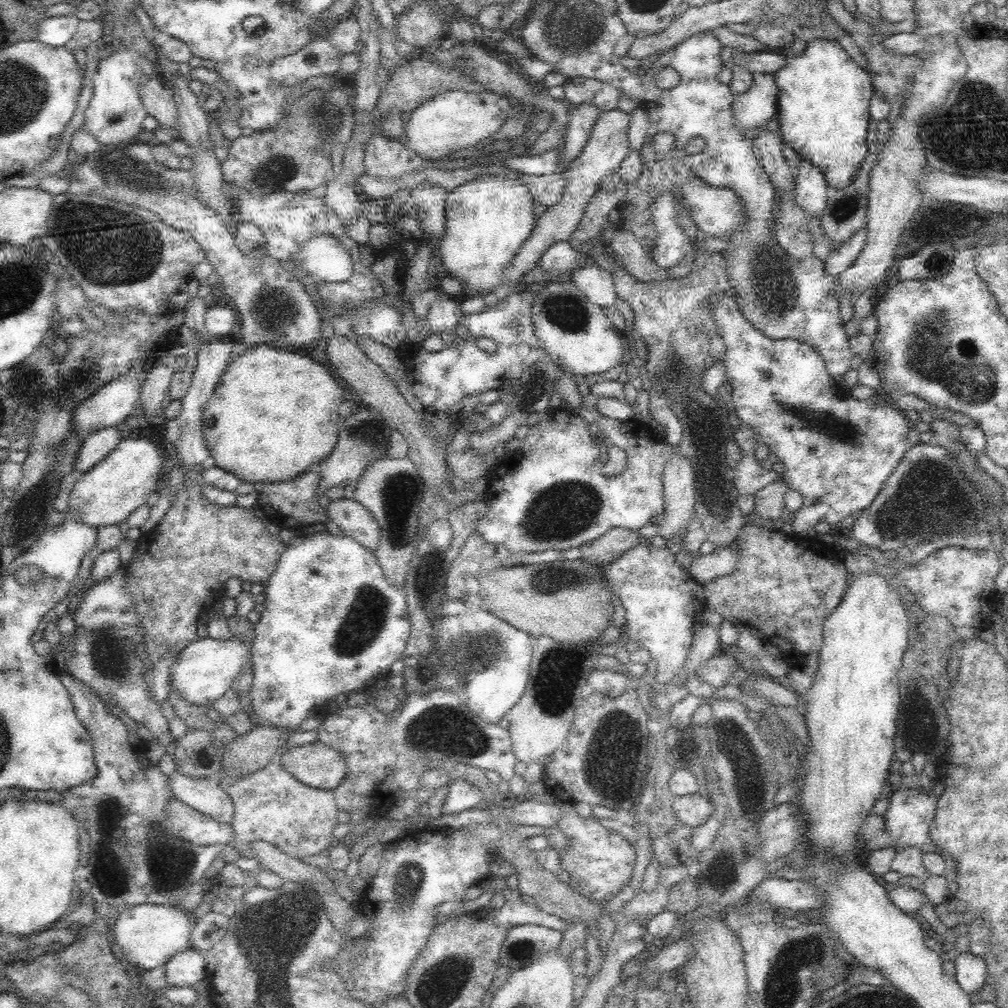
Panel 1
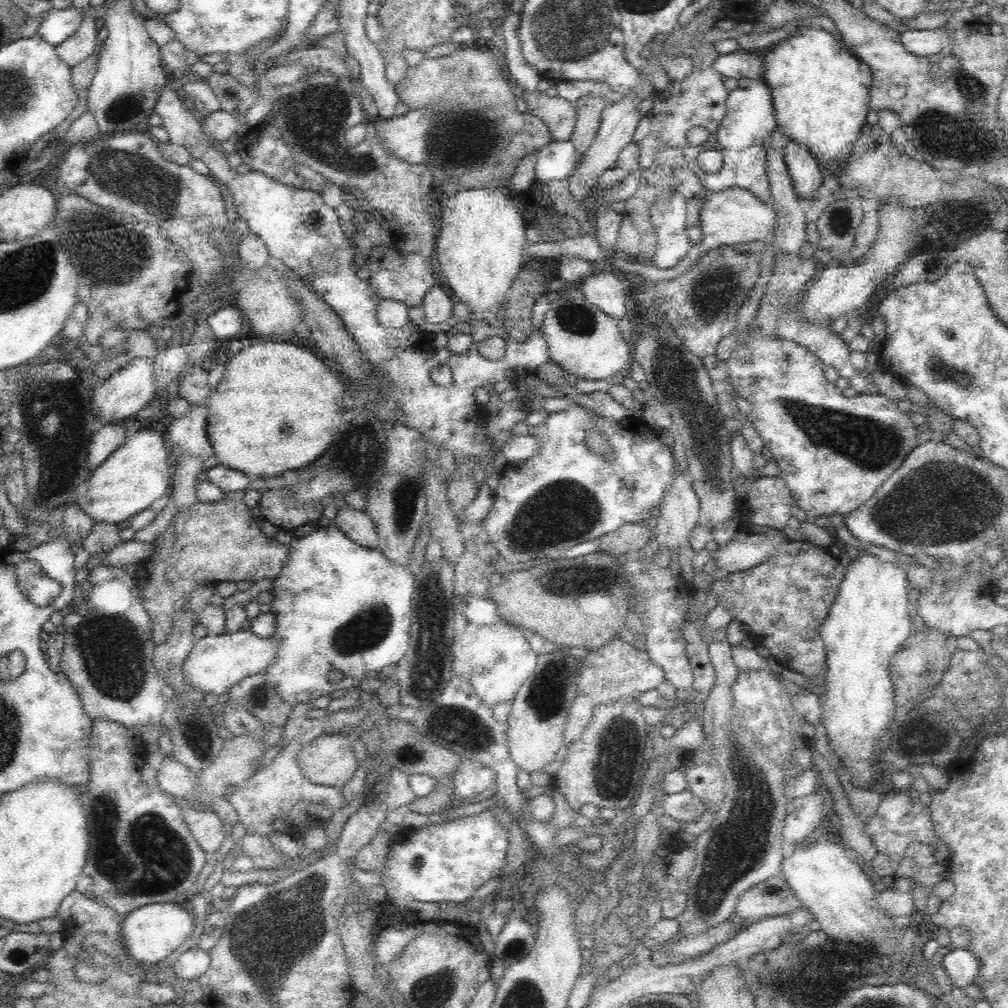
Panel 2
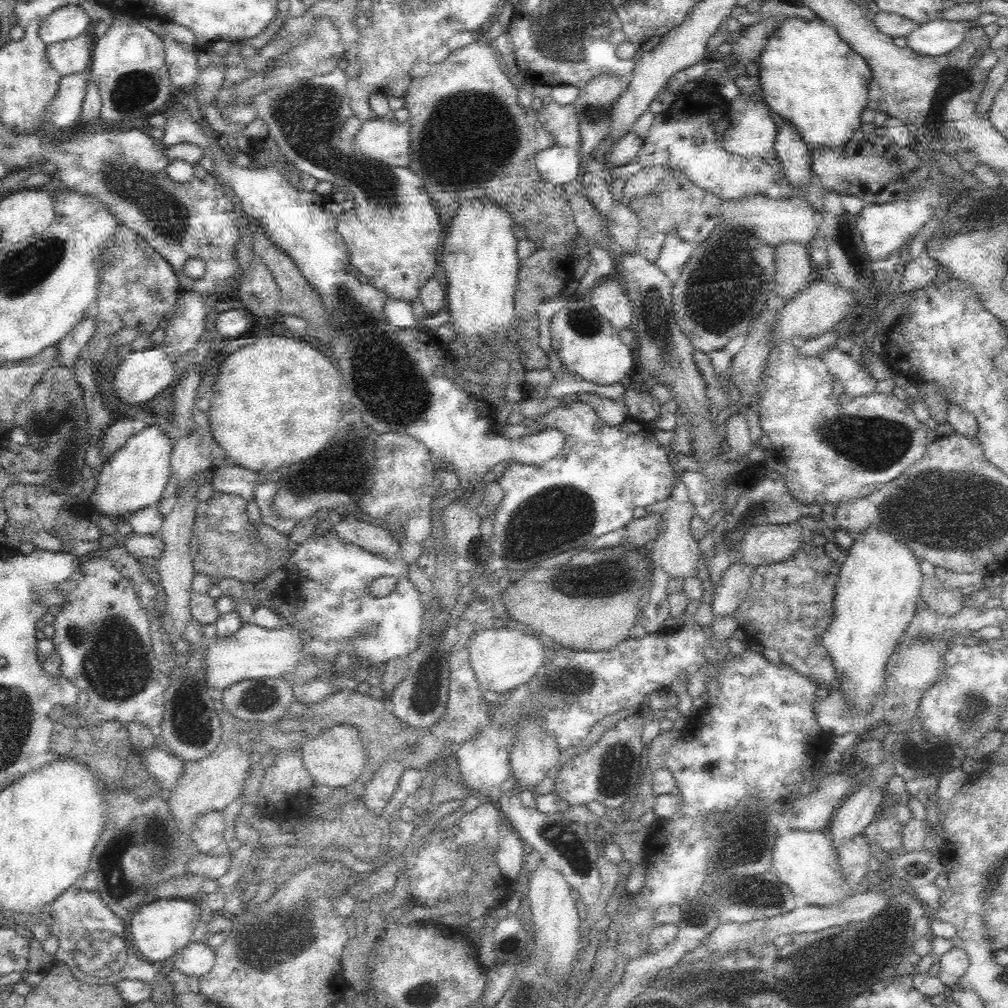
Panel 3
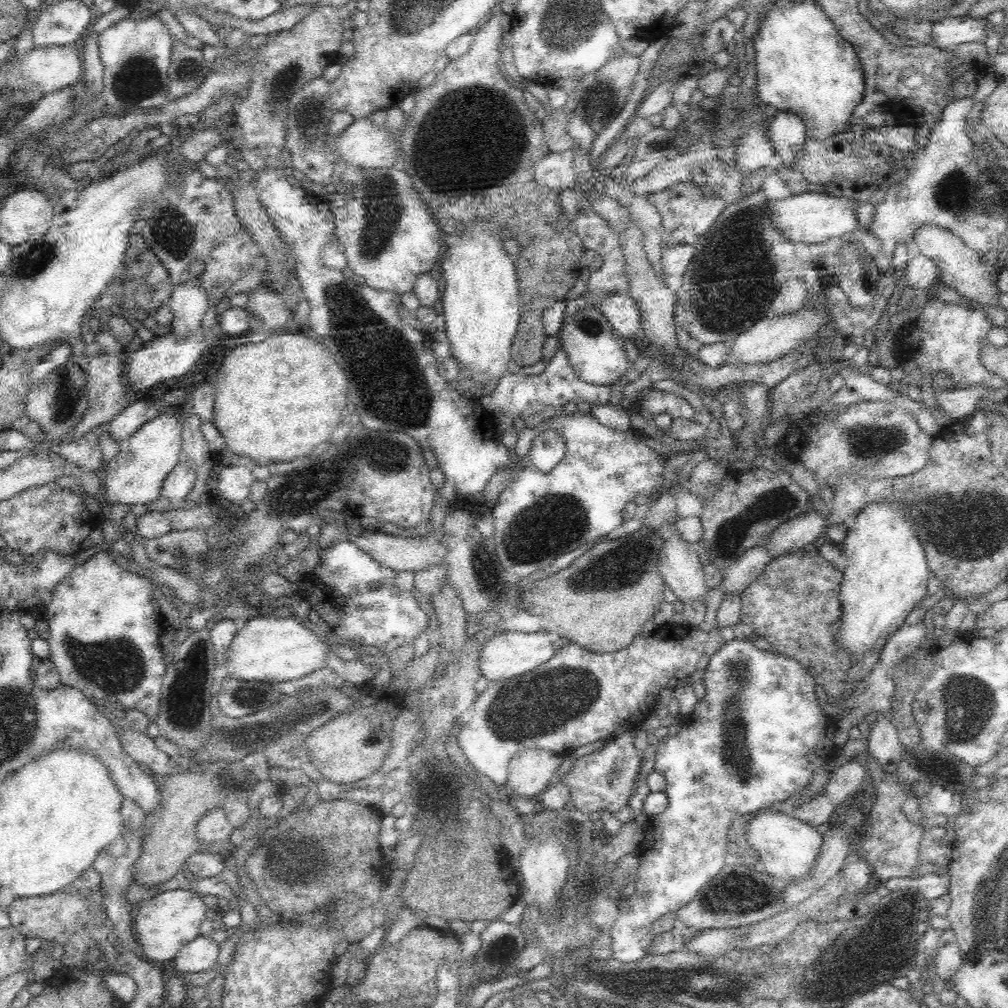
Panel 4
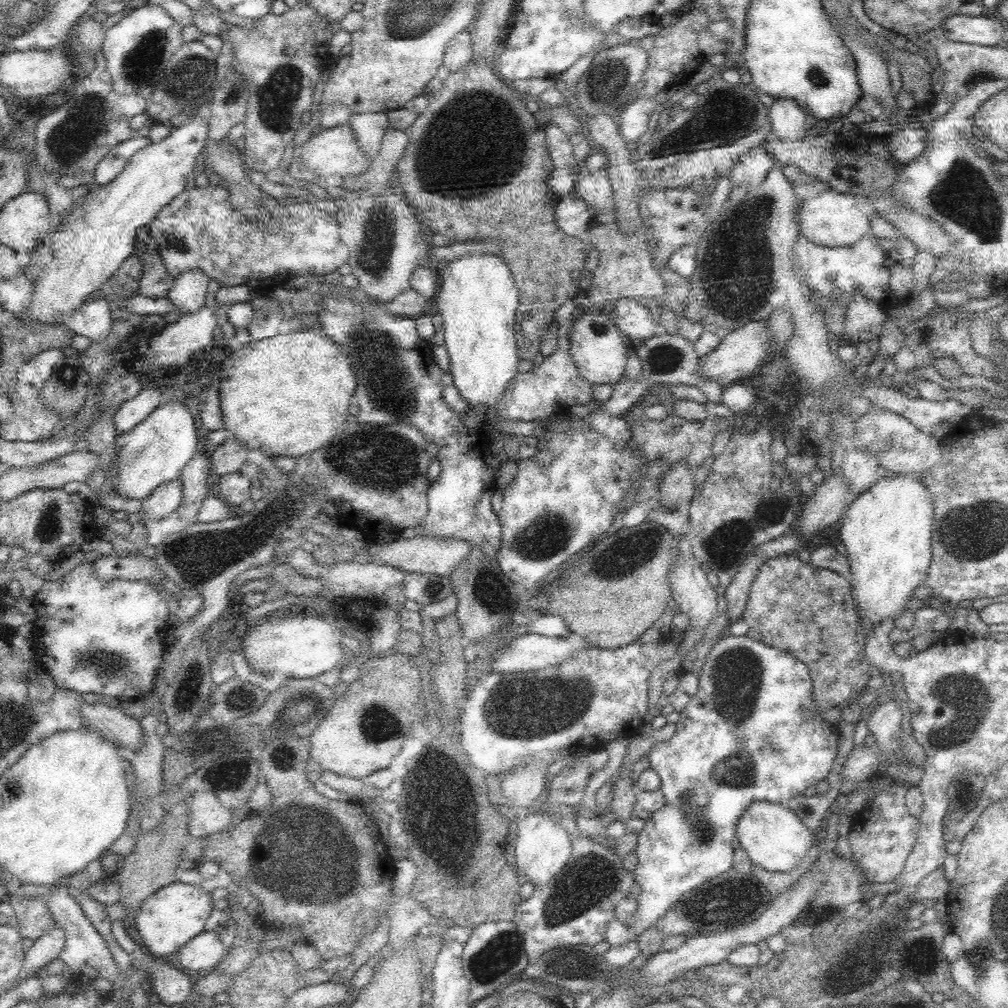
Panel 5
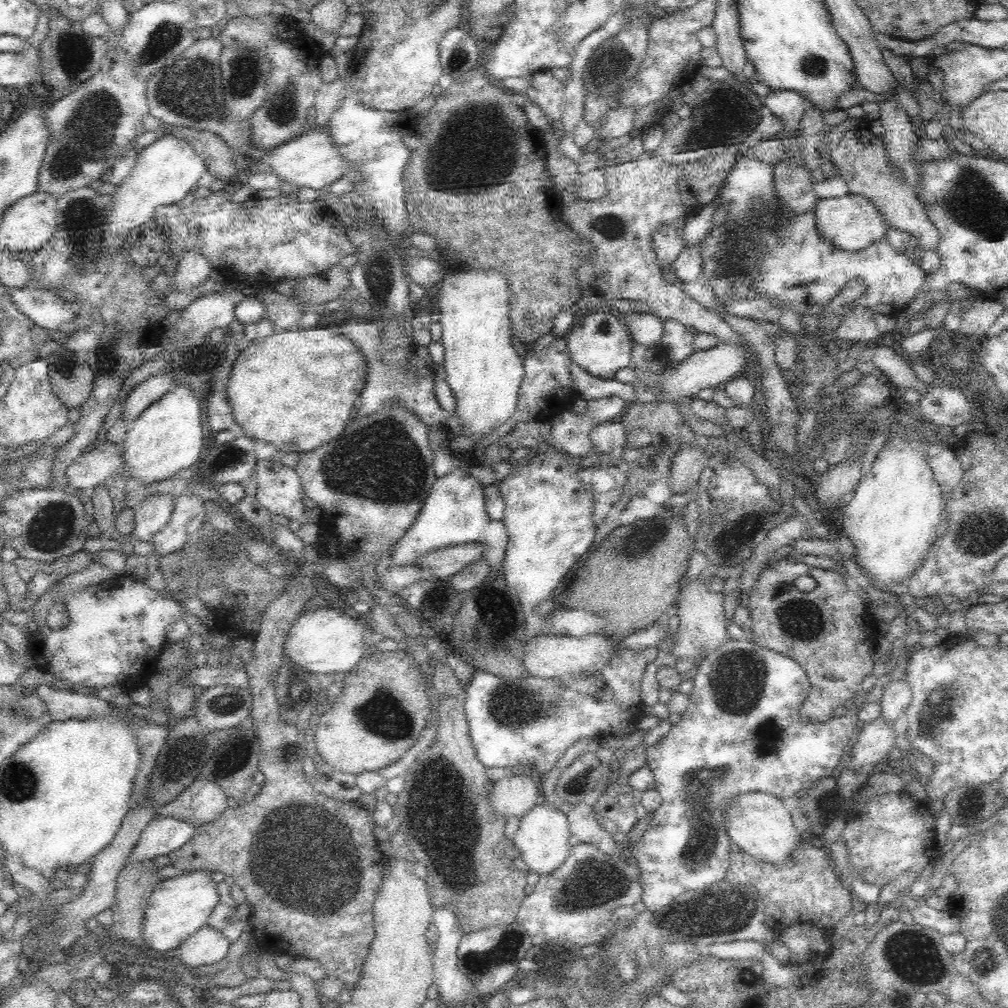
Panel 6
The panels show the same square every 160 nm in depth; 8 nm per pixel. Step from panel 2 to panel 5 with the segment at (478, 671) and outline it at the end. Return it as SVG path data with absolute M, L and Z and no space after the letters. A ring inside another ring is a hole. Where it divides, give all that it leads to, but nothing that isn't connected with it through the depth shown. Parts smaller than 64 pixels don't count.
M526 632L512 638L496 658L492 658L492 671L518 673L544 670L554 664L562 664L580 647L588 646L585 642L576 645L566 638L549 637Z

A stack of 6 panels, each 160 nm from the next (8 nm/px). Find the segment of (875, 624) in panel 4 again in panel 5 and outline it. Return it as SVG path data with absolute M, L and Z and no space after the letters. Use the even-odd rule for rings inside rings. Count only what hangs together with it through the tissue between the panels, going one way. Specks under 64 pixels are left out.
M892 475L876 482L864 494L852 497L846 518L840 522L840 539L846 546L844 557L849 562L853 598L860 613L858 617L862 627L871 630L876 624L902 613L914 591L923 586L931 562L934 506L920 477Z

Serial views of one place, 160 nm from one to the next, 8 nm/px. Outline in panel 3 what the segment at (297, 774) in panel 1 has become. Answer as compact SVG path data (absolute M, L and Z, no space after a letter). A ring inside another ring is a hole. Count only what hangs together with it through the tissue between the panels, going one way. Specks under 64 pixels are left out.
M335 724L317 735L306 740L300 751L303 765L318 789L331 790L353 784L366 766L366 745L360 731L350 724Z

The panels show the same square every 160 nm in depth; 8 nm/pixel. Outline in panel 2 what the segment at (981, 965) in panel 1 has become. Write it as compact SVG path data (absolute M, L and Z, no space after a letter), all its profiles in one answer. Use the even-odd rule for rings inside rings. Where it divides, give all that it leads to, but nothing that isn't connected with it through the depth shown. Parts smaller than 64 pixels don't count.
M956 948L942 959L946 973L952 981L952 986L958 986L964 990L966 986L975 984L981 965L972 952Z

